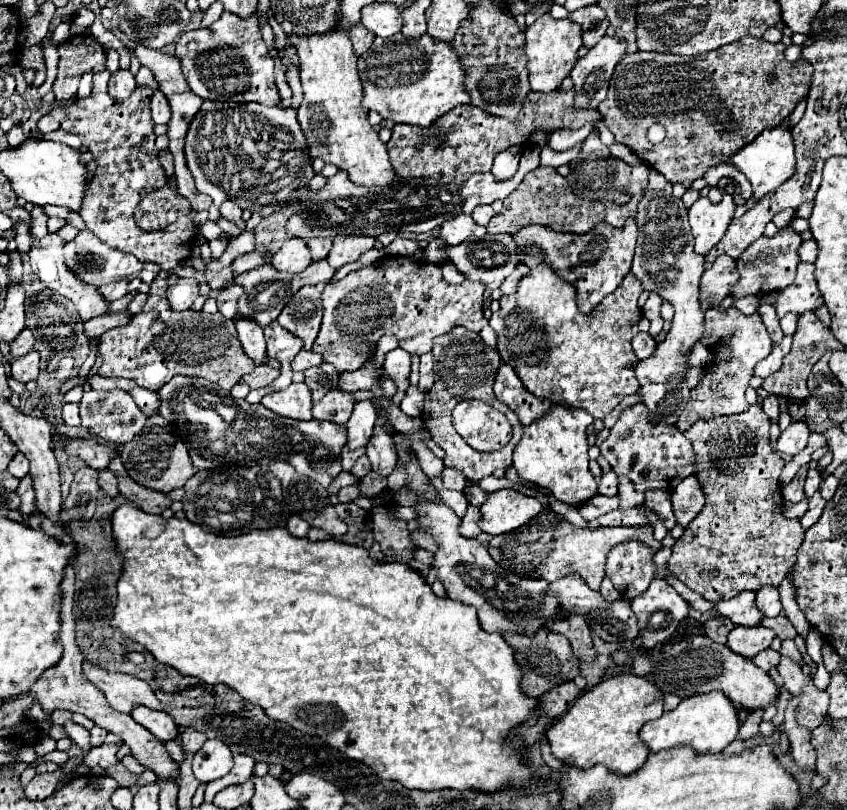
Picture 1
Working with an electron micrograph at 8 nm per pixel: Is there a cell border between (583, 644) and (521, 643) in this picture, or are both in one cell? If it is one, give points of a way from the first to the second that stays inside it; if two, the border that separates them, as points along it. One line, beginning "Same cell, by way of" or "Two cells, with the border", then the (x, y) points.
Two cells, with the border (544, 627), (567, 637), (567, 640), (571, 643), (573, 654), (577, 657), (580, 665)

